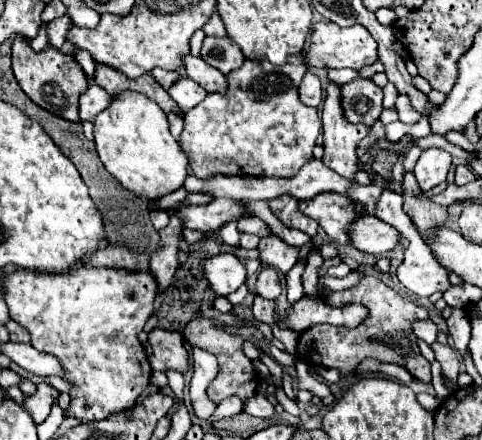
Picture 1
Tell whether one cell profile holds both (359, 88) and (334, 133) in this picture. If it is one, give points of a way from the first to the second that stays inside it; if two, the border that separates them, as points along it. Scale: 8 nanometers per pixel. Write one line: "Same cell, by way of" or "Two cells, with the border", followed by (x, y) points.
Two cells, with the border (341, 86), (341, 108), (344, 109), (345, 118), (348, 121), (352, 121), (353, 123), (363, 123), (371, 126)

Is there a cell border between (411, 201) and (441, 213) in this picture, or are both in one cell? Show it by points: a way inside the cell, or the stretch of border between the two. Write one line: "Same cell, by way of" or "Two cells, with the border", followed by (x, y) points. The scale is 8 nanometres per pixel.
Same cell, by way of (426, 214)

